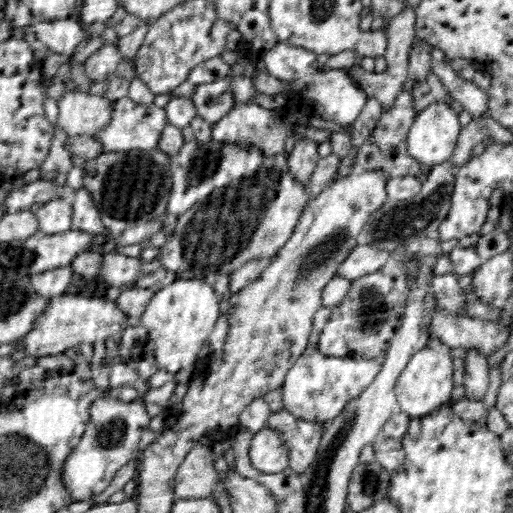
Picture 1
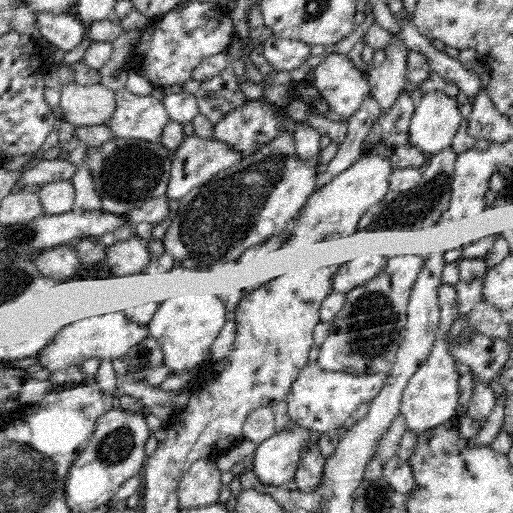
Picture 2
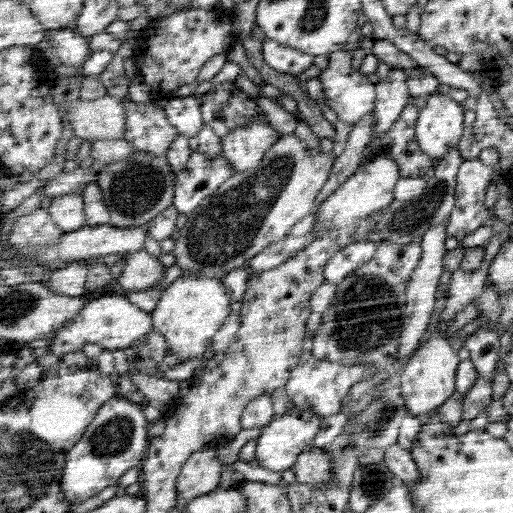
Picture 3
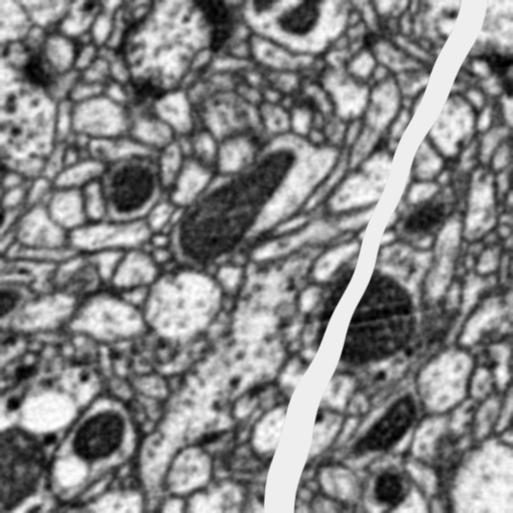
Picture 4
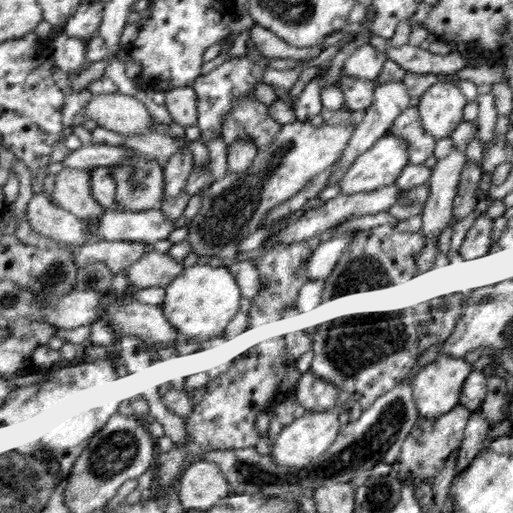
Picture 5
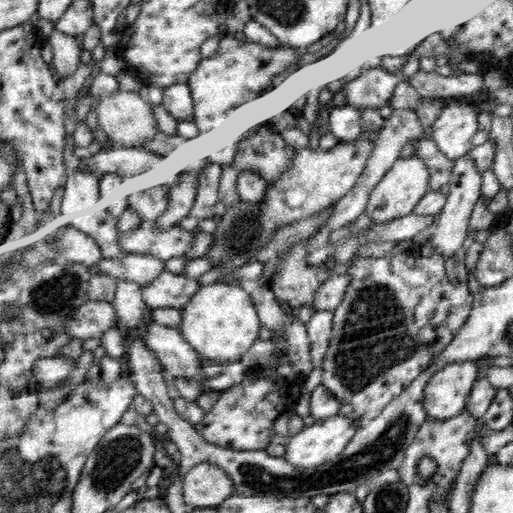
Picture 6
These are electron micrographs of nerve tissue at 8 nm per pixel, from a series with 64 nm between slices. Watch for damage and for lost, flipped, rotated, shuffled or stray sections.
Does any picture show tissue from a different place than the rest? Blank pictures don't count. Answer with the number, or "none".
none

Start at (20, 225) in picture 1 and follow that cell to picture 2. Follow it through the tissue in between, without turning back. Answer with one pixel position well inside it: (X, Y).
(18, 208)

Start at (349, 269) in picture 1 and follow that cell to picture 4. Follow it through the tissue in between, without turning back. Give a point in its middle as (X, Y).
(333, 260)

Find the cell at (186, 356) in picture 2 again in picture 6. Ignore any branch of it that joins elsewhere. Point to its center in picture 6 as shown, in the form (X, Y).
(223, 322)

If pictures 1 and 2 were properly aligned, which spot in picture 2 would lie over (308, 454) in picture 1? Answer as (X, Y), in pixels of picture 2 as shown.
(311, 467)

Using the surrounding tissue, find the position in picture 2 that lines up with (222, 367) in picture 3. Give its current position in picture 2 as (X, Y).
(224, 375)

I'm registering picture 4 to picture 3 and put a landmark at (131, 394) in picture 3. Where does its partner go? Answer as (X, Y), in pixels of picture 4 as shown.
(117, 389)

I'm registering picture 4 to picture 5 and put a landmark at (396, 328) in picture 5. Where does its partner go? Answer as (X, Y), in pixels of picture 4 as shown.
(404, 323)

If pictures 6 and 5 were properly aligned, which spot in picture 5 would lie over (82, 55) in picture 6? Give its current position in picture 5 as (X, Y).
(89, 63)

